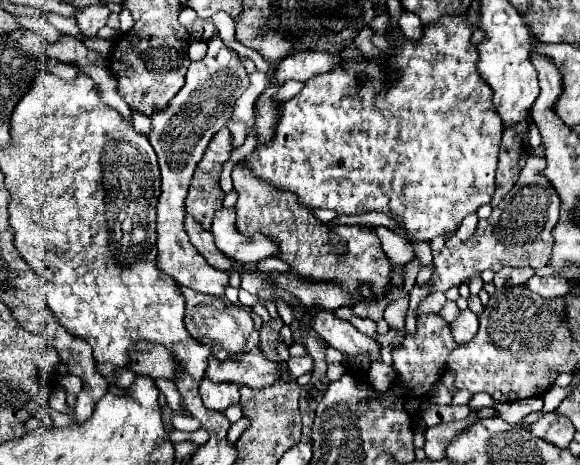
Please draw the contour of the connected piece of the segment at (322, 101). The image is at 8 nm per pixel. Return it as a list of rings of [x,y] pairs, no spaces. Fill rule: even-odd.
[[[443,16],[437,24],[423,26],[423,38],[419,42],[411,42],[409,38],[403,40],[401,46],[393,46],[393,54],[385,54],[385,60],[361,60],[357,64],[347,64],[341,62],[339,68],[333,72],[321,74],[305,82],[303,90],[287,100],[281,106],[281,118],[277,122],[277,132],[273,142],[267,146],[257,148],[249,158],[247,164],[255,176],[261,176],[269,180],[275,188],[279,190],[289,190],[299,196],[299,202],[311,208],[329,208],[335,210],[337,214],[365,214],[365,212],[385,212],[391,218],[395,218],[399,224],[403,224],[409,234],[413,234],[419,240],[431,240],[433,236],[449,234],[455,232],[461,220],[475,212],[479,206],[491,202],[493,192],[495,192],[495,170],[497,170],[497,156],[499,156],[499,144],[501,144],[501,116],[493,112],[493,92],[489,86],[481,80],[477,74],[477,48],[471,44],[471,34],[475,26],[469,22],[469,16]],[[389,64],[395,64],[397,68],[403,70],[403,76],[389,84],[383,76],[387,76]]]

